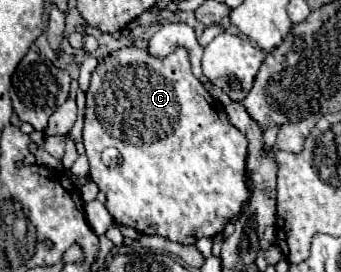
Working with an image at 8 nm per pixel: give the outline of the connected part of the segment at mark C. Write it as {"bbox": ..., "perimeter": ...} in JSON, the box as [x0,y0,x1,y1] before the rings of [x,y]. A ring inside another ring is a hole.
{"bbox":[83,47,249,245],"perimeter":[[[123,47],[119,51],[113,51],[107,59],[103,59],[97,69],[93,71],[91,77],[91,87],[87,91],[87,113],[85,113],[85,127],[83,127],[83,145],[87,149],[87,157],[89,157],[89,175],[91,179],[99,185],[99,189],[107,195],[107,211],[111,213],[115,223],[127,225],[137,229],[139,233],[145,235],[159,235],[165,237],[169,241],[181,243],[181,245],[193,245],[197,239],[201,237],[215,237],[217,233],[221,233],[225,229],[225,225],[237,217],[241,213],[241,209],[245,207],[245,203],[249,201],[249,187],[247,187],[247,177],[245,177],[245,159],[247,159],[247,137],[235,129],[229,119],[227,113],[223,109],[223,105],[211,97],[211,93],[201,85],[201,81],[191,73],[191,63],[189,63],[189,51],[185,47],[177,47],[177,61],[169,59],[159,63],[157,59],[151,59],[147,55],[147,51],[137,49],[137,47]],[[115,147],[121,155],[121,163],[119,167],[107,167],[103,163],[103,151]]]}

